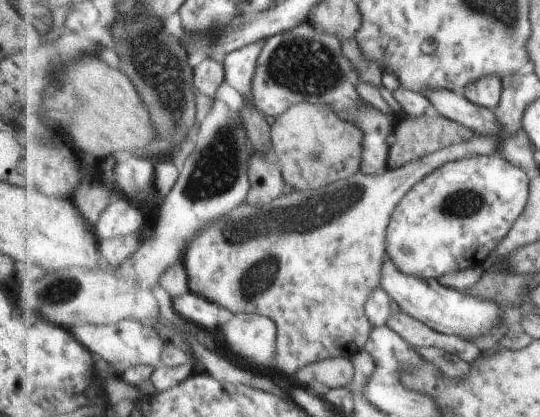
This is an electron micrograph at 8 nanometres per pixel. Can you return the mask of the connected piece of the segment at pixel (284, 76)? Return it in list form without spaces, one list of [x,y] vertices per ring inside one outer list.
[[[312,21],[267,38],[254,74],[255,105],[264,116],[273,116],[275,119],[304,102],[332,106],[340,118],[354,122],[364,130],[361,171],[364,174],[382,174],[389,167],[388,138],[393,134],[395,116],[392,118],[376,110],[358,94],[356,86],[361,82],[360,74],[356,66],[344,56],[341,40],[330,32],[316,30]]]

